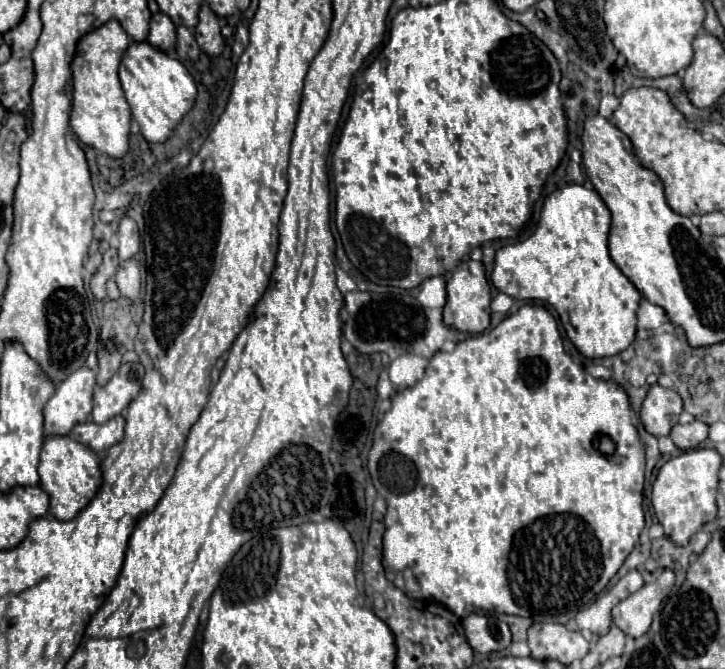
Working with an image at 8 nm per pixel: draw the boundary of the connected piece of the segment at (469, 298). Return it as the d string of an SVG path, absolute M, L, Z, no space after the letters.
M464 260L458 264L458 268L454 270L452 278L446 284L446 306L444 306L444 324L446 326L454 326L460 332L472 332L472 334L480 334L490 326L490 286L486 282L486 274L484 274L484 266L482 262L476 260Z

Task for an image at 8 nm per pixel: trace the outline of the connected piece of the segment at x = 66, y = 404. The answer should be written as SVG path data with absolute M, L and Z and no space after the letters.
M84 366L56 388L44 406L44 436L66 436L76 424L88 422L94 384L96 374Z

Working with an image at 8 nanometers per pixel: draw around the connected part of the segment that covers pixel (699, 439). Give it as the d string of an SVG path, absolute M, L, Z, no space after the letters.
M690 422L686 426L676 424L670 432L672 442L680 448L680 450L690 450L690 448L698 448L706 438L708 438L708 424L704 422Z

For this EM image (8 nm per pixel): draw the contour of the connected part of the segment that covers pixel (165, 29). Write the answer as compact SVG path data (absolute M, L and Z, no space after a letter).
M156 12L152 16L148 42L152 46L164 50L164 52L172 52L174 50L174 46L176 46L176 26L174 26L174 22L166 14Z

